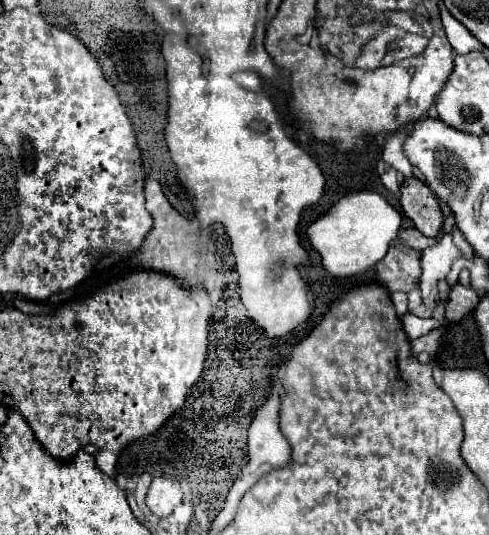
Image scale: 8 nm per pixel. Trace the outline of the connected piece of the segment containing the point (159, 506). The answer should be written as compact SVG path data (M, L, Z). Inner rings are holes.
M158 475L152 479L152 485L146 495L146 505L154 515L158 517L170 515L174 507L180 505L180 501L182 501L182 489L174 477Z

